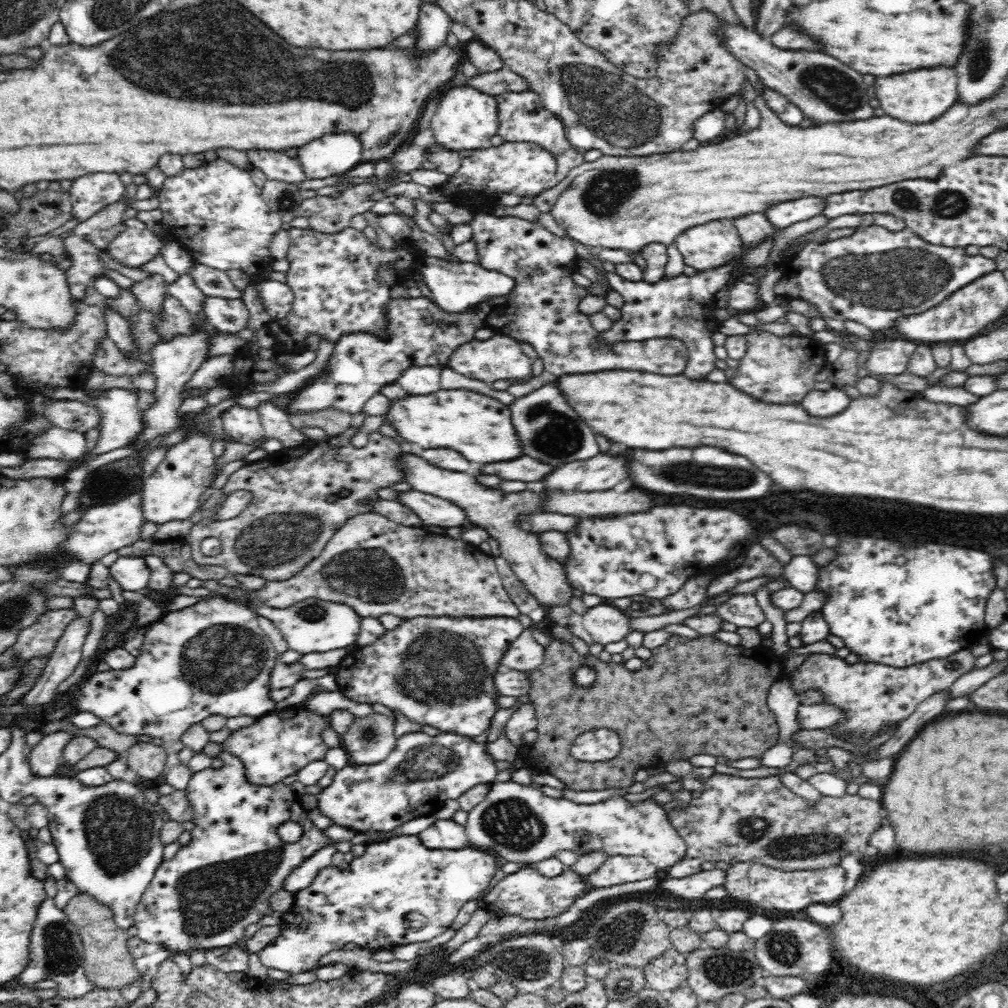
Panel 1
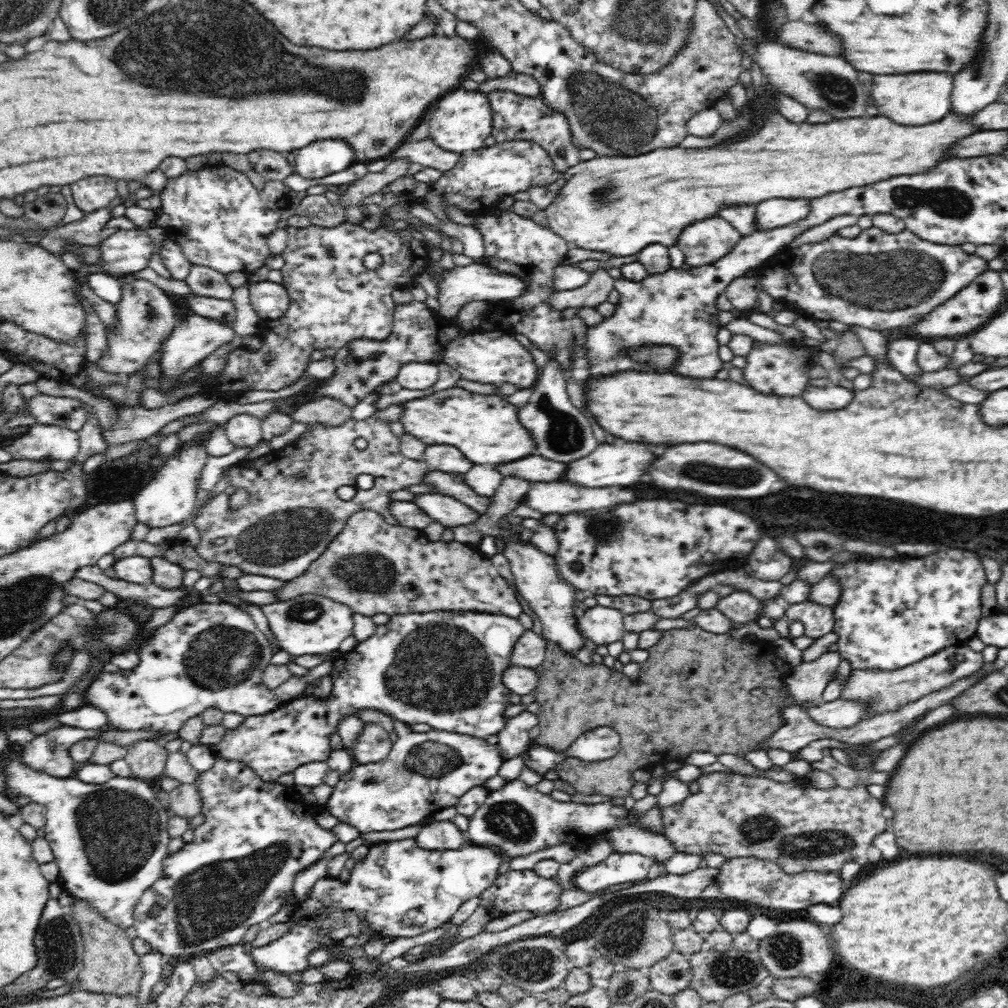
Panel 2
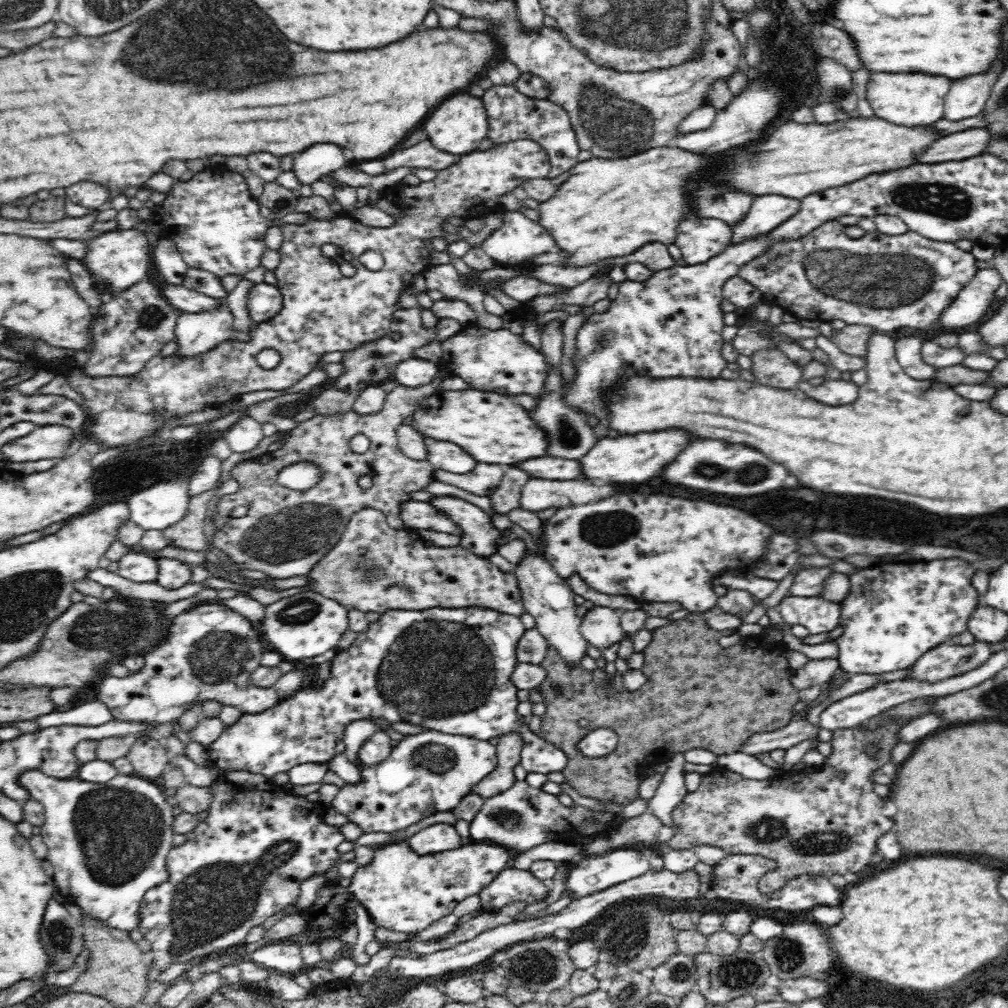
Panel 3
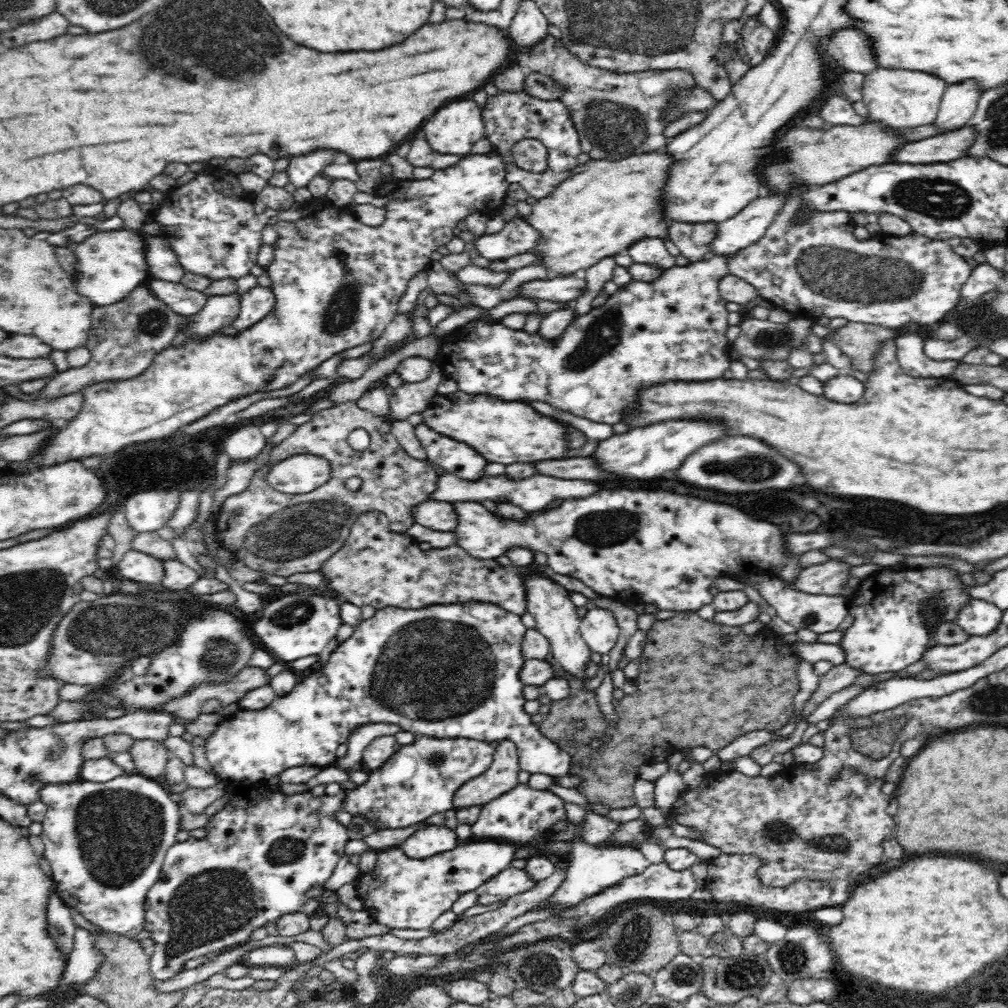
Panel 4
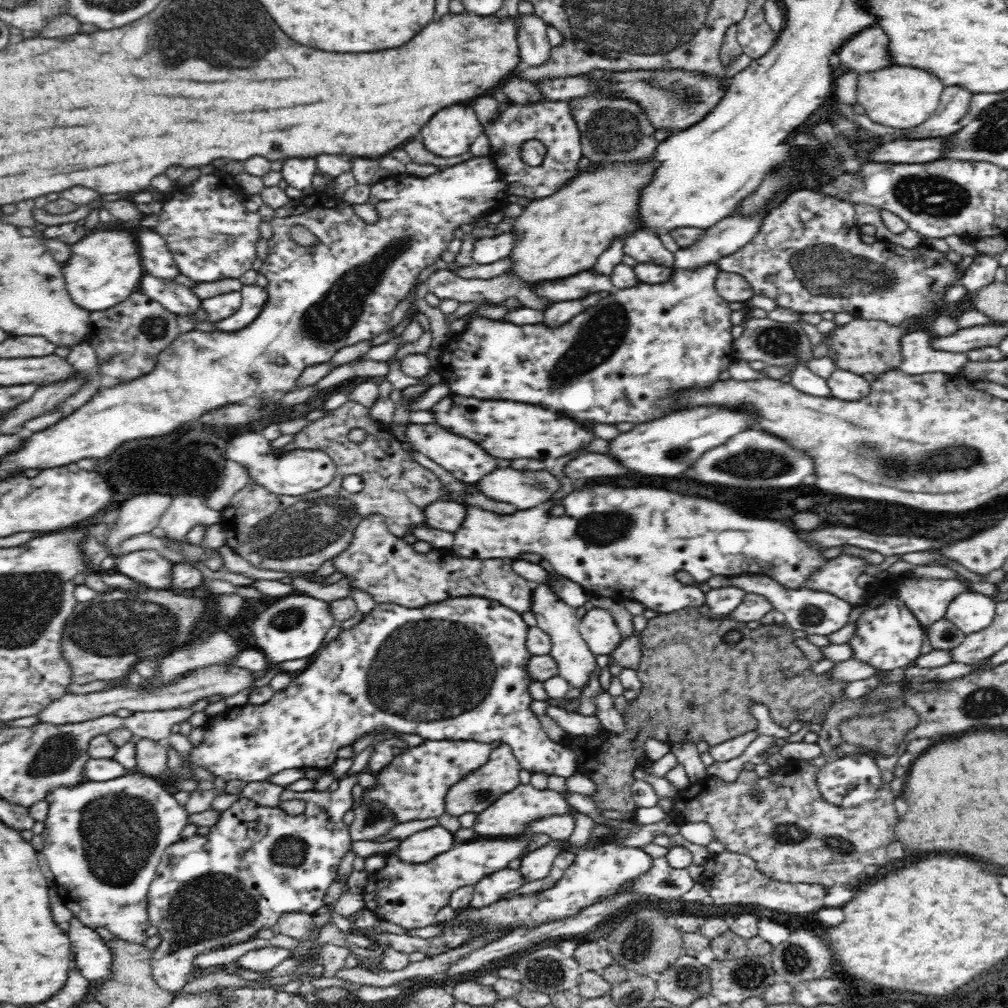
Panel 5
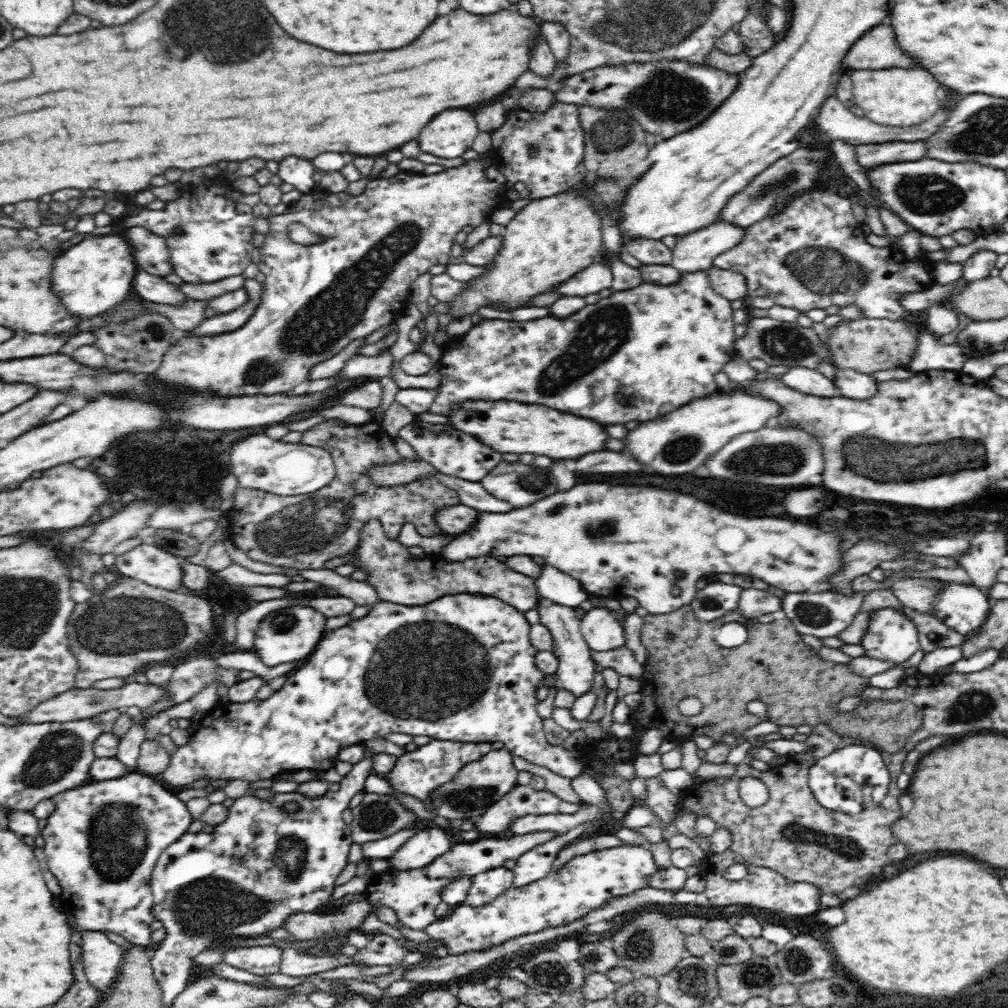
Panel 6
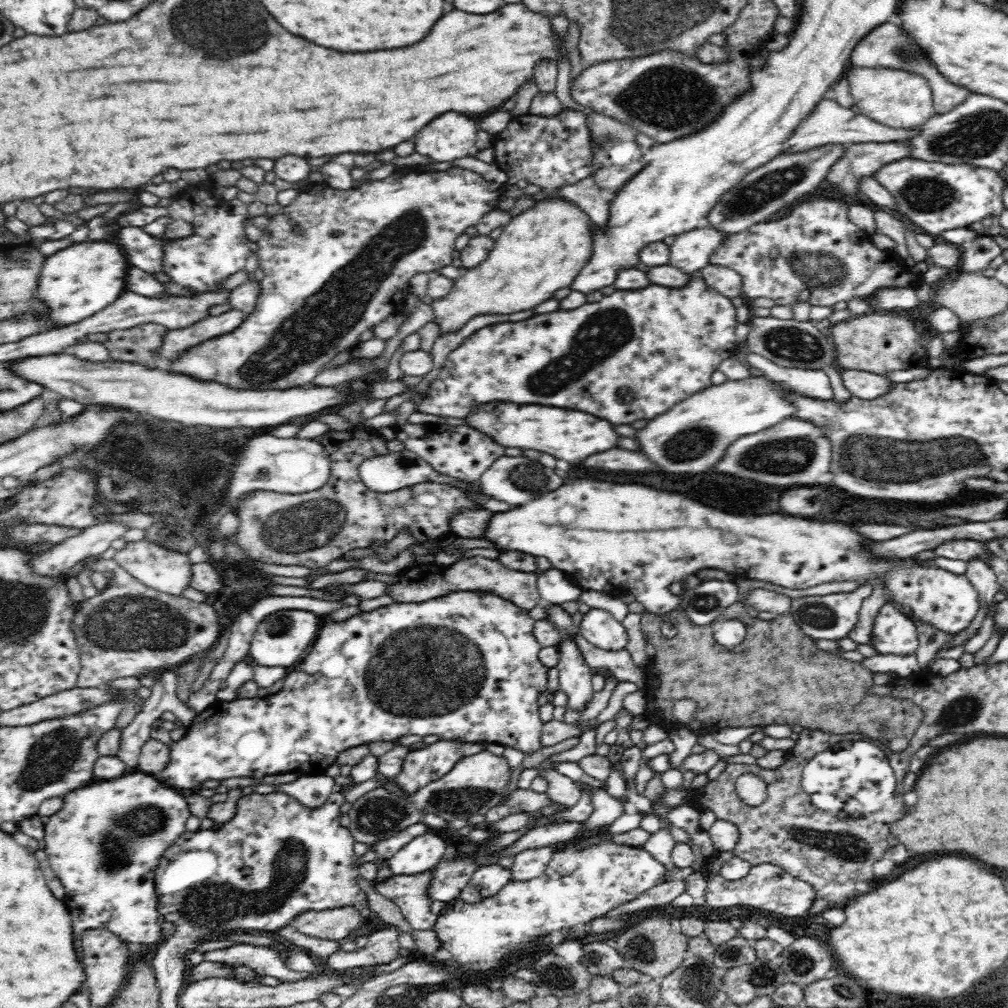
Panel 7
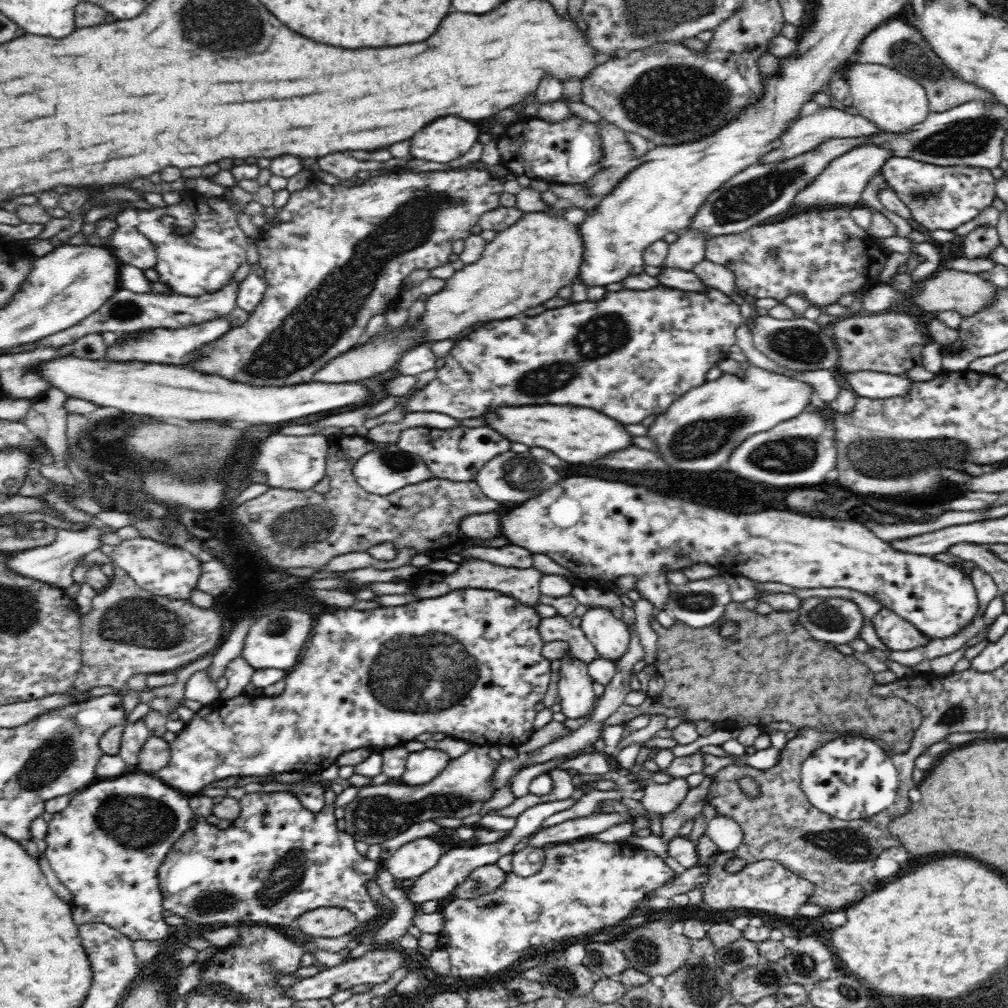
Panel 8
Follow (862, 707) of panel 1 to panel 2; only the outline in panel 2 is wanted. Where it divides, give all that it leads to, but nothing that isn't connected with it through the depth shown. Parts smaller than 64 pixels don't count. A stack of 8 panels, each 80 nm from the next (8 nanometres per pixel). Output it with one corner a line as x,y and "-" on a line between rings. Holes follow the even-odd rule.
967,644
947,649
927,656
917,663
910,664
898,670
880,670
879,668
852,668
848,671
849,676
841,679
836,671
828,682
843,680
840,691
840,699
858,701
864,707
864,714
860,721
873,719
884,713
899,711
909,702
916,702
923,696
950,686
956,680
976,672
983,665
982,653
978,649
971,649

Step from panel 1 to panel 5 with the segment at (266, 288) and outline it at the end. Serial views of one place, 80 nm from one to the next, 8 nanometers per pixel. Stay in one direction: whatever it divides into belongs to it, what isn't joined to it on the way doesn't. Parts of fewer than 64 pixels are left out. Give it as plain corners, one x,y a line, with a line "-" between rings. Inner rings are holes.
242,285
241,296
240,309
230,318
213,325
211,329
223,332
243,330
260,316
260,312
264,310
264,306
270,298
266,288
260,288
258,285

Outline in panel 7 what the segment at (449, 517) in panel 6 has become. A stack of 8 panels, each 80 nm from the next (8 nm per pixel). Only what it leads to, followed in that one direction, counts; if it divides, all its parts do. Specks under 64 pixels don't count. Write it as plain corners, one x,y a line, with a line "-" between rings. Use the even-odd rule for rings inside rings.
462,508
448,518
450,533
462,538
482,536
492,512
482,508

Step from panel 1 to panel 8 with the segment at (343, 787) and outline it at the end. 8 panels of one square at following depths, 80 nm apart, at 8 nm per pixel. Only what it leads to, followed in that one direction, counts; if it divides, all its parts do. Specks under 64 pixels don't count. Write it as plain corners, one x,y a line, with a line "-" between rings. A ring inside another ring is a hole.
425,748
411,752
406,761
405,773
400,777
407,787
422,786
440,776
452,760
446,751
439,748

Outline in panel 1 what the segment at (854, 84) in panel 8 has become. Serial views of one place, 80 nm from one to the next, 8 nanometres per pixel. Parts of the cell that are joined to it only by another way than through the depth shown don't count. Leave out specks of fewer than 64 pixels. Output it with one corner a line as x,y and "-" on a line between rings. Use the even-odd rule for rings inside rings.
940,66
940,68
916,68
906,74
876,78
871,87
873,100
884,109
886,115
894,116
904,122
924,124
942,116
952,104
959,100
958,76
955,68

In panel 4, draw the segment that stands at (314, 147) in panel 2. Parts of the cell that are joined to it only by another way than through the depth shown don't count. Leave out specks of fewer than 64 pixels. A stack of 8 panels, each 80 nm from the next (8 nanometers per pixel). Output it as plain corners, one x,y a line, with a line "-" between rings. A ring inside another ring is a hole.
314,150
304,156
294,156
287,167
290,182
294,188
308,186
310,181
336,160
336,150

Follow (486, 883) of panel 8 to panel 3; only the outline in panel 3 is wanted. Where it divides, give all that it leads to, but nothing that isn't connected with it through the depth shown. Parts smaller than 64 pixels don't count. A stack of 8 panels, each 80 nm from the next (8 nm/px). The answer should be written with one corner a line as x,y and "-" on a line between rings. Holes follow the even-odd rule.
511,867
504,869
478,895
482,909
496,912
520,902
527,904
527,907
544,908
550,893
550,881
536,878
530,870

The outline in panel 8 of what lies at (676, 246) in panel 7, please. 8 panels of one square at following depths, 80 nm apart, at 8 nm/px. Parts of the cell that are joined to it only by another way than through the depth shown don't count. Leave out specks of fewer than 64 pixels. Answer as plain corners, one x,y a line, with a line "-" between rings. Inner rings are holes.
693,228
681,232
677,240
669,245
665,266
692,271
694,266
705,259
705,246
710,237

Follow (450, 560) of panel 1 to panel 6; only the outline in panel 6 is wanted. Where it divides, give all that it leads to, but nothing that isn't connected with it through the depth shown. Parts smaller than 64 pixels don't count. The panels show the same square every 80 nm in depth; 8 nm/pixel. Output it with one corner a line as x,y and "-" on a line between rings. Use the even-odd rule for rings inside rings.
378,518
366,520
360,530
358,544
346,554
348,558
344,562
355,570
368,573
364,581
376,589
378,600
413,607
442,596
466,593
494,596
523,613
536,608
539,596
536,581
512,570
496,557
476,557
458,562
447,560
440,553
417,557
410,554
408,547
398,539
386,536
384,529

